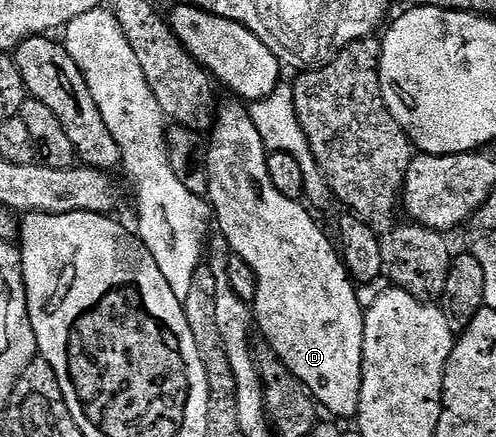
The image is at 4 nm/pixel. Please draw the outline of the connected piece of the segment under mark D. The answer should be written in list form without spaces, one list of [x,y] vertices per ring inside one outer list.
[[[234,102],[235,104],[218,105],[215,119],[209,129],[209,139],[205,144],[207,154],[207,194],[206,199],[209,201],[209,207],[213,213],[214,223],[219,224],[218,231],[227,239],[228,249],[234,255],[240,256],[249,266],[253,266],[253,274],[257,278],[257,294],[253,301],[253,320],[257,325],[257,332],[264,336],[266,347],[275,351],[279,361],[300,380],[309,391],[311,397],[315,400],[320,409],[332,412],[340,421],[358,417],[359,399],[361,398],[361,382],[363,381],[363,317],[365,309],[357,302],[355,293],[356,285],[353,283],[351,273],[347,271],[347,265],[343,262],[340,249],[336,247],[329,237],[323,233],[323,228],[307,213],[307,208],[303,202],[293,198],[285,198],[277,186],[273,186],[273,178],[269,178],[269,166],[267,165],[268,149],[263,144],[257,127],[254,126],[253,118],[249,111],[248,105],[243,102]]]

